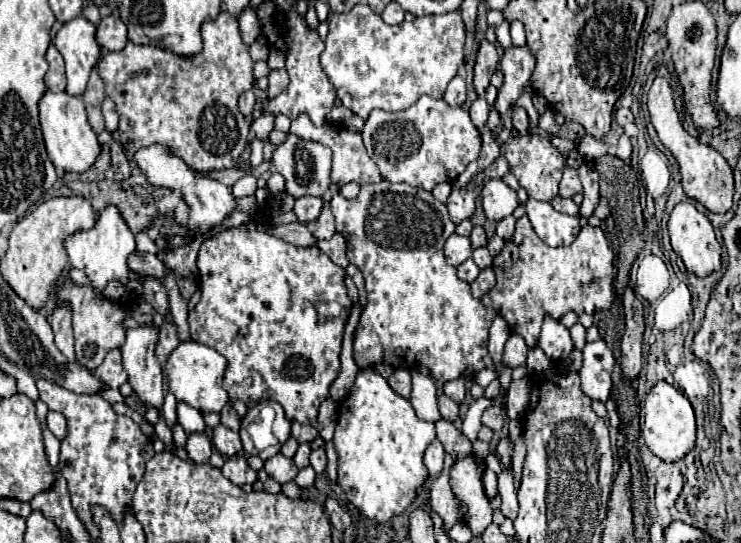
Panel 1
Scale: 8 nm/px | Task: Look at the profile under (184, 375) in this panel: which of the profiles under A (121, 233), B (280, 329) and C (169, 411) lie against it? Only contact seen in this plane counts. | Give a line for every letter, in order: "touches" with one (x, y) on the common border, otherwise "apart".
A: apart
B: touches (223, 357)
C: touches (172, 393)

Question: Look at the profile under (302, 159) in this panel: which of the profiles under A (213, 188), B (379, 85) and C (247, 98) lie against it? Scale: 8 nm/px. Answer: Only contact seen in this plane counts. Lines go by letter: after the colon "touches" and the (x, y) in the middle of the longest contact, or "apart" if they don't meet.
A: apart
B: apart
C: apart

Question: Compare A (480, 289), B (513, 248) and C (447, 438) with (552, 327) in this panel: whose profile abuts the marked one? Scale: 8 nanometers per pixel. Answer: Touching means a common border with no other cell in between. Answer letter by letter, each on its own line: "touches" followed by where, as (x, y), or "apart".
A: apart
B: touches (542, 325)
C: apart

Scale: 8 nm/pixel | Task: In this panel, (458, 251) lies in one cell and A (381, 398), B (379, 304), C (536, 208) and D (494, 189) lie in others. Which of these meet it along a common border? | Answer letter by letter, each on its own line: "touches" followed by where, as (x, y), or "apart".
A: apart
B: touches (443, 252)
C: apart
D: apart

